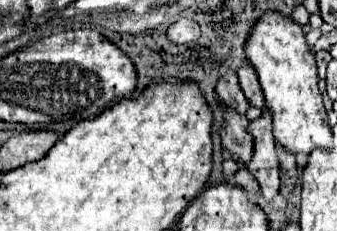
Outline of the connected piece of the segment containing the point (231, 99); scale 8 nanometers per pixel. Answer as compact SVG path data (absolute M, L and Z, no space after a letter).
M231 71L229 75L221 77L219 83L217 83L217 97L219 101L223 101L227 107L231 109L237 109L239 115L245 115L247 109L249 109L249 101L245 99L241 87L239 87L239 81L237 81L237 75Z

